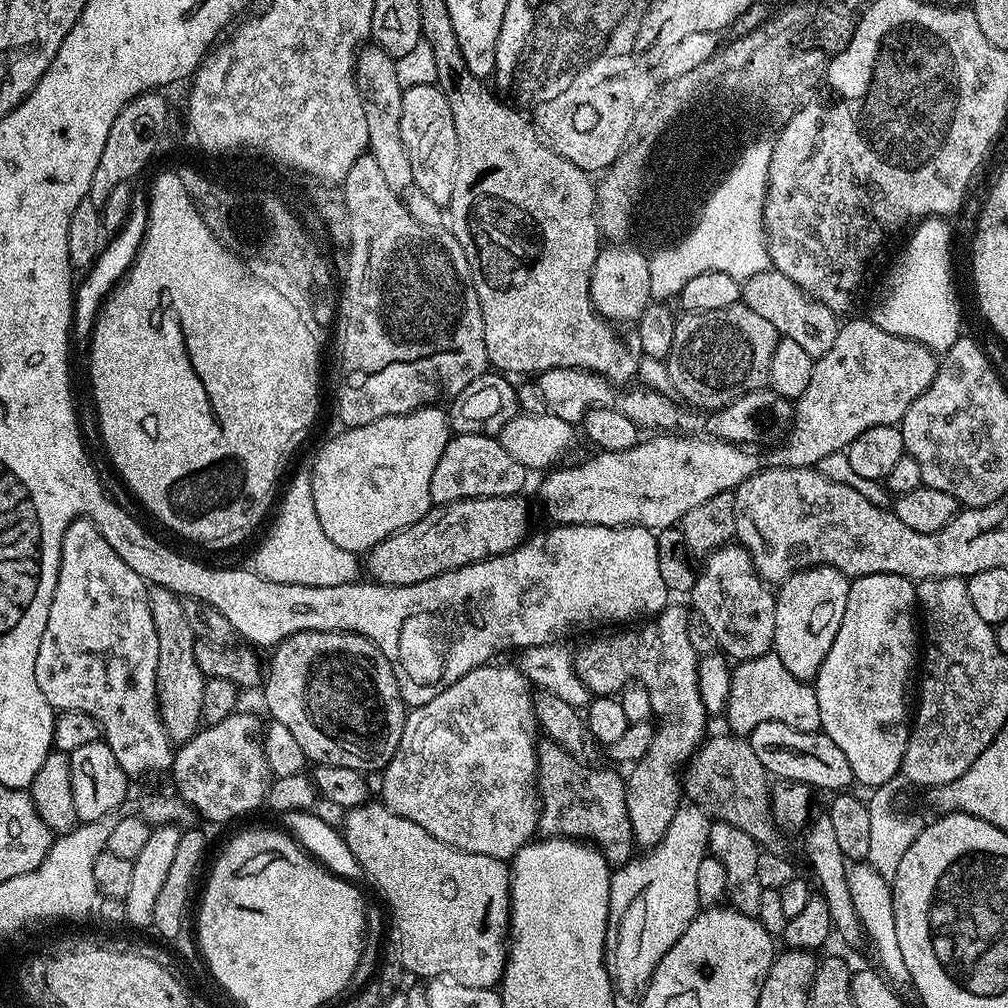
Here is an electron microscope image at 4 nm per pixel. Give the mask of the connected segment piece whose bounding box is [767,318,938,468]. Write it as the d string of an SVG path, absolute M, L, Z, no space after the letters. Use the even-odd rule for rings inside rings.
M868 318L868 320L848 321L845 319L838 330L838 338L834 338L834 346L830 350L826 350L826 354L815 357L812 365L812 373L810 374L810 386L806 386L806 390L794 404L794 423L792 430L788 433L783 443L773 447L769 451L772 453L769 454L767 463L773 468L810 468L816 466L819 460L828 454L845 451L848 444L854 442L854 438L858 438L858 434L862 434L862 430L870 430L870 426L899 425L901 418L906 414L906 410L910 410L912 403L927 390L930 382L934 382L937 367L937 353L933 352L931 348L927 348L925 344L920 344L916 340L901 340L899 336L891 336L886 330L878 327L875 319L872 318Z

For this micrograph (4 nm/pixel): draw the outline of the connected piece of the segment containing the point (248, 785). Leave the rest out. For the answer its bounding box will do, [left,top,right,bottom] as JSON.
[170,710,274,824]

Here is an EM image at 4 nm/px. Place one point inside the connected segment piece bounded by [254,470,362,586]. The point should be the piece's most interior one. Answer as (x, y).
(296, 551)

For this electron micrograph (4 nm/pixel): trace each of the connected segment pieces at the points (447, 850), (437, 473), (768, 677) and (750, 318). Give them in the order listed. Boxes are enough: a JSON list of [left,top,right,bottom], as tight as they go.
[[342,802,510,988],[430,434,530,505],[723,650,821,738],[666,302,777,410]]

